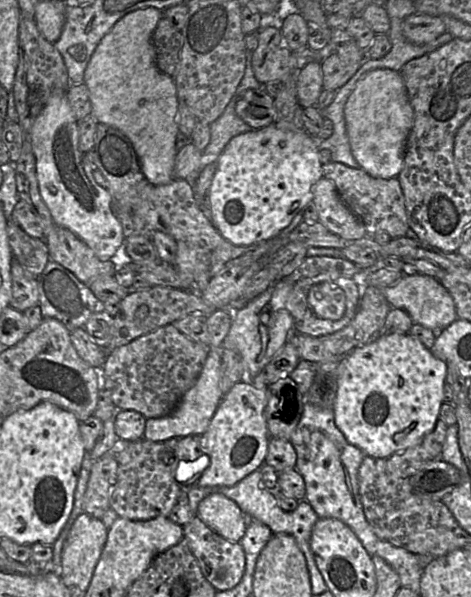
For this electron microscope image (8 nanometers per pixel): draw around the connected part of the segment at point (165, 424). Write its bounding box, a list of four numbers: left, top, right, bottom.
[144,349,224,442]

